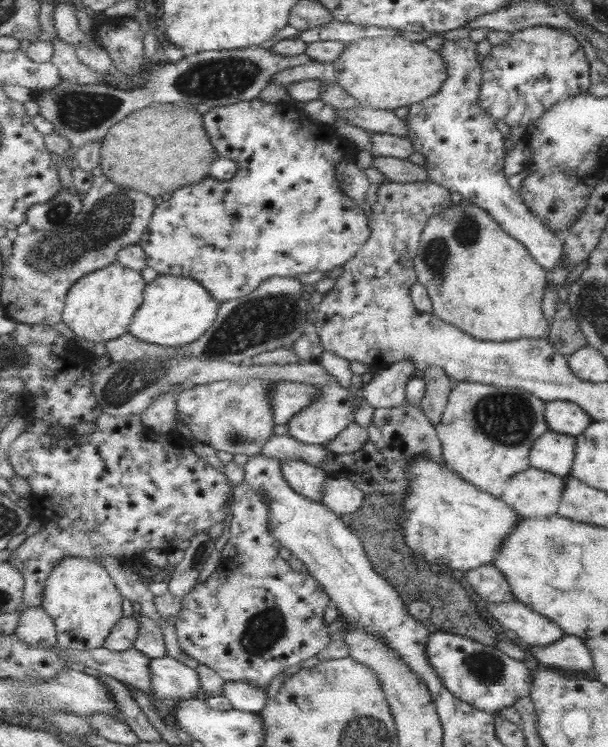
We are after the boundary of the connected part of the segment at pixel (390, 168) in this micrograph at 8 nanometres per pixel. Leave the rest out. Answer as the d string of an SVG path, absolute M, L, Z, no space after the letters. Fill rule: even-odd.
M377 156L372 159L372 166L387 175L393 182L413 183L429 181L429 171L427 167L419 166L409 159Z

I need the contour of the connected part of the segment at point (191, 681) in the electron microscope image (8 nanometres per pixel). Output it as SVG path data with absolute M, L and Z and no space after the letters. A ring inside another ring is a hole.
M169 655L152 659L151 671L153 671L152 694L157 699L193 700L197 698L197 692L203 688L195 668Z

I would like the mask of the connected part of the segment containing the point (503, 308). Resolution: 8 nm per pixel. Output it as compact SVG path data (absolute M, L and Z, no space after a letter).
M473 203L466 206L459 206L457 204L429 219L427 226L423 230L418 255L415 257L415 270L418 273L418 282L427 288L429 296L431 296L434 308L433 313L445 322L455 324L455 326L464 333L467 332L467 334L479 340L499 342L517 340L523 337L543 339L547 338L550 334L551 322L549 322L549 319L547 319L545 313L543 313L544 296L548 289L547 269L535 260L535 257L529 252L529 249L527 249L526 244L523 244L522 241L511 236L510 233L502 227L502 224L499 224L499 221L495 220L494 216L491 216L491 213L487 209L481 208Z

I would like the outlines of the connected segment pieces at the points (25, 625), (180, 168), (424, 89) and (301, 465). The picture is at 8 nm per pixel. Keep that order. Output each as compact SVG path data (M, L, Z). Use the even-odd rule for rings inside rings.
M23 603L17 610L21 611L21 622L14 631L16 636L33 647L51 648L58 644L55 619L42 606L27 607Z
M153 102L111 127L103 140L100 167L117 184L154 197L206 179L210 176L210 166L219 157L201 112L189 104Z
M399 35L347 43L343 54L331 64L330 75L362 105L393 111L437 94L449 78L449 71L441 52Z
M295 459L283 460L283 475L291 488L310 500L323 503L326 496L326 482L329 477L321 466Z

